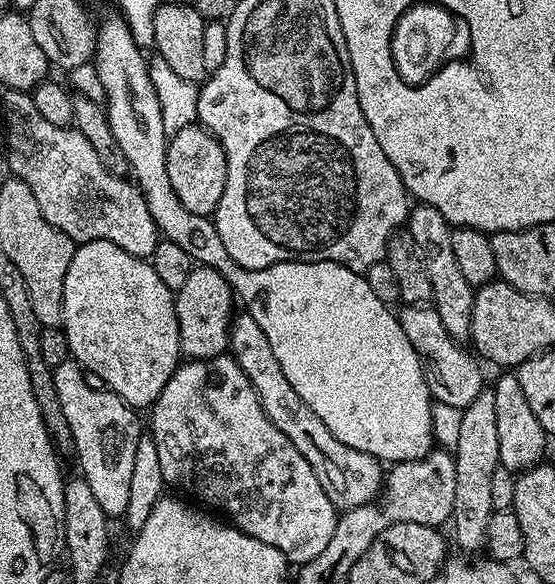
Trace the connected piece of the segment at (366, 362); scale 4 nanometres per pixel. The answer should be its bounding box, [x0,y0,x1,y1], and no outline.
[94,16,434,464]

